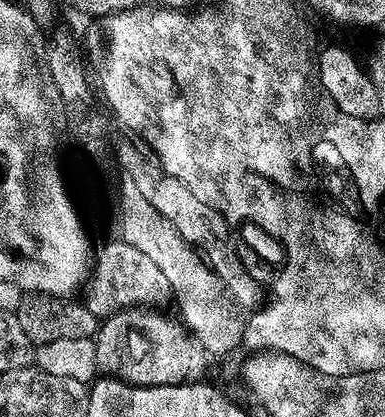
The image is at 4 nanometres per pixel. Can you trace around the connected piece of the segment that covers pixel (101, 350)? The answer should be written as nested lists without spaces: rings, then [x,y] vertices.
[[[119,310],[116,313],[93,336],[100,373],[108,372],[103,374],[124,385],[140,388],[181,384],[188,379],[193,340],[178,319],[170,320],[159,310]]]

